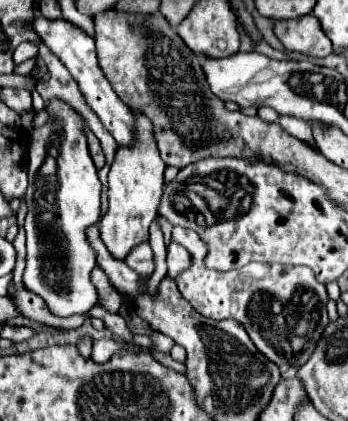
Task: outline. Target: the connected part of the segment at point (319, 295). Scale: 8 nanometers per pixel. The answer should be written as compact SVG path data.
M174 227L172 241L186 247L192 257L192 265L174 281L184 299L200 315L214 321L234 319L242 323L256 349L260 349L260 353L264 353L264 357L276 365L300 367L304 361L308 361L320 341L320 333L324 333L324 325L330 323L326 313L326 287L316 281L308 267L250 263L244 269L220 273L204 265L208 245L204 245L196 231Z

